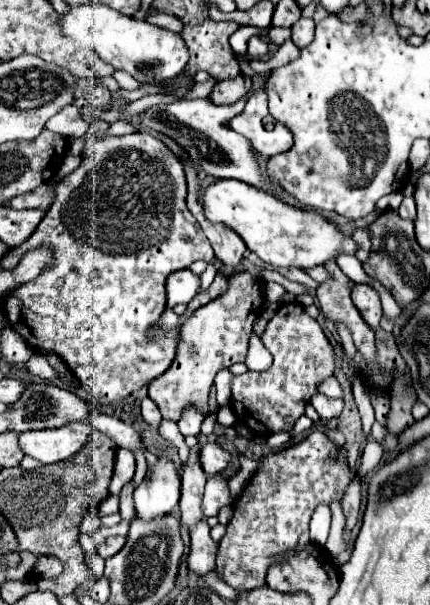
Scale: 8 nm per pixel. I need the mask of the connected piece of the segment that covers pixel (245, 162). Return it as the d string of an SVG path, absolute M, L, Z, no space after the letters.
M247 97L239 99L233 105L215 105L209 99L193 99L193 101L175 101L169 105L157 105L141 113L141 123L149 131L163 133L171 139L175 139L189 155L189 161L195 169L203 169L205 173L221 179L239 179L253 187L269 191L269 185L265 183L265 173L255 159L255 151L249 141L245 141L243 135L235 133L229 127L229 121L239 115L245 107Z

